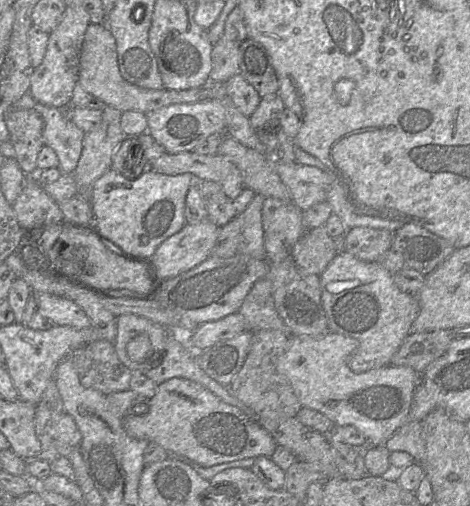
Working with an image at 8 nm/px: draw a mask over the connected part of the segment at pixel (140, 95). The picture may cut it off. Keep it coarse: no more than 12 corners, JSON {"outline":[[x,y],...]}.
{"outline":[[90,23],[77,83],[120,112],[147,115],[204,100],[203,88],[155,90],[127,82],[115,39]]}

